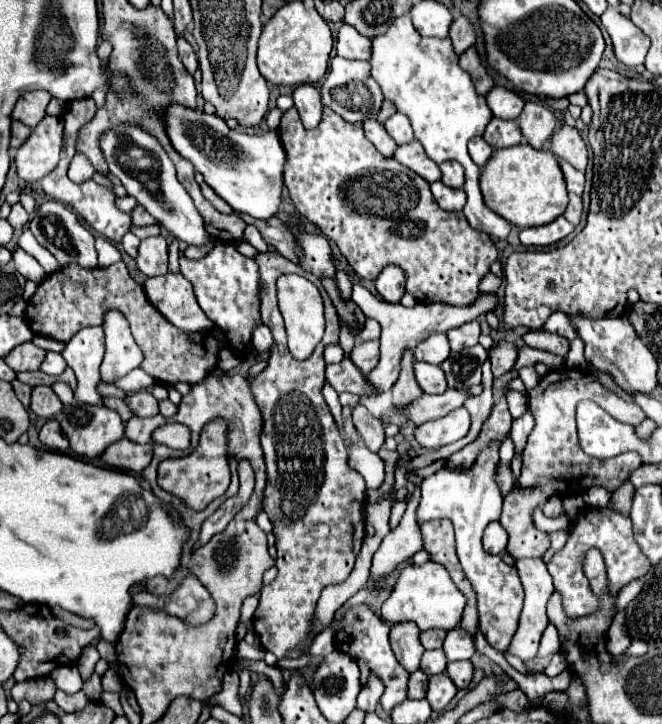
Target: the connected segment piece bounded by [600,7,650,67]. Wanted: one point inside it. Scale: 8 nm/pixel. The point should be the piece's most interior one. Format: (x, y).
(630, 45)

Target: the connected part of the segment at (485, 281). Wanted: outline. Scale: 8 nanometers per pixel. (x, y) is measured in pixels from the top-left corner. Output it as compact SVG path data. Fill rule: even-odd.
M492 272L488 273L480 282L480 293L488 294L495 293L497 289L500 287L502 283L502 279L496 277Z

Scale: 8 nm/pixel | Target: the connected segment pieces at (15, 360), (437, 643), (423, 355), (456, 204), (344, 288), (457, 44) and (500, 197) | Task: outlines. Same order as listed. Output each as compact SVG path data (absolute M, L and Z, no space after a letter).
M22 343L14 347L14 351L4 357L4 361L14 371L38 371L40 363L44 361L44 349L36 347L34 343Z
M428 629L420 633L420 643L424 649L440 649L444 637L446 637L444 629Z
M434 333L430 335L430 339L422 341L416 345L414 355L418 361L426 361L426 363L442 363L448 359L450 355L450 345L448 345L448 337L444 333Z
M436 181L432 185L432 195L444 211L462 211L462 207L466 203L464 189L454 189L454 187L448 187L440 181Z
M337 270L336 279L341 296L344 299L350 299L352 293L352 282L349 276L342 270Z
M458 17L452 21L450 25L450 33L448 33L452 45L454 45L454 53L462 55L468 47L474 45L476 35L474 35L474 27L470 25L470 21L466 17Z
M520 143L508 149L496 149L480 175L480 189L488 209L504 217L514 227L538 227L554 221L566 209L566 183L556 157L548 151L534 151Z

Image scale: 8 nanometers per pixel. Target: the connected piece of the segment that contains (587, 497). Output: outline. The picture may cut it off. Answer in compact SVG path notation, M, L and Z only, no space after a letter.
M590 487L590 491L586 491L582 497L586 503L596 505L596 507L606 507L610 501L610 493L602 487Z

